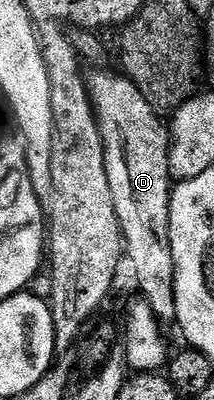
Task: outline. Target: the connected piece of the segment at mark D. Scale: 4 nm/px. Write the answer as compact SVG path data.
M97 69L95 71L93 78L92 75L87 79L88 84L88 94L92 97L92 109L96 111L96 123L98 124L98 128L100 129L100 135L102 136L102 140L104 141L104 155L106 156L106 176L110 176L110 193L114 196L114 212L118 212L118 220L120 221L120 227L122 228L122 232L124 233L124 244L126 247L126 258L127 261L132 261L132 266L134 269L140 273L140 290L145 299L154 300L155 305L157 307L160 306L168 306L171 307L174 302L174 283L176 280L176 269L174 268L174 260L172 259L172 249L170 248L170 208L168 207L170 203L172 203L172 191L174 189L174 179L172 176L172 165L170 164L170 160L168 159L168 147L170 145L170 130L167 125L164 126L160 123L162 120L161 115L157 113L157 111L147 102L147 98L138 90L138 88L134 85L133 82L130 81L123 73L117 72L118 74L112 75L107 69Z

